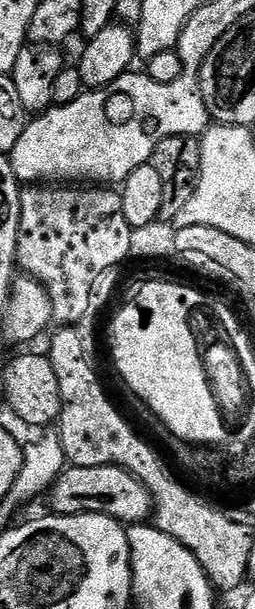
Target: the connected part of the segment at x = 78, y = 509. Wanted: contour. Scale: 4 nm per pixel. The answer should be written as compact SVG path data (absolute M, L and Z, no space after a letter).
M69 466L50 488L51 510L58 515L109 515L119 523L143 523L153 514L152 494L121 467Z

